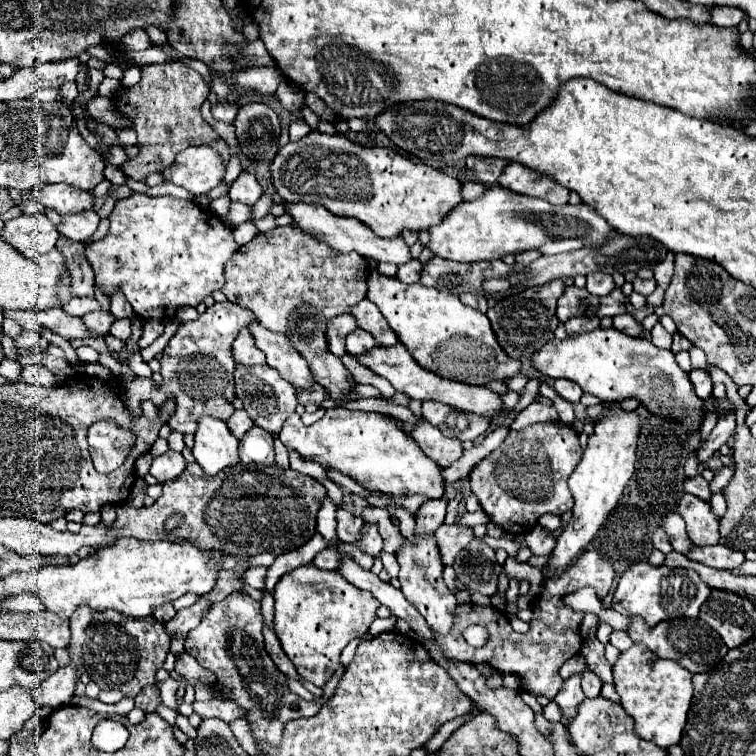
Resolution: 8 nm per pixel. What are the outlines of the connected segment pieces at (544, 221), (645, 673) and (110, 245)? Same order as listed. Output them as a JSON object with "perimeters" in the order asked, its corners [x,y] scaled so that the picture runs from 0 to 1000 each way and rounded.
{"perimeters":[[[[653,245],[635,263],[608,269],[585,295],[574,298],[569,303],[566,327],[574,337],[595,345],[648,345],[698,329],[712,329],[717,337],[762,332],[775,324],[796,324],[807,319],[810,308],[807,295],[775,269],[733,274],[725,266]]],[[[849,851],[823,861],[810,888],[823,935],[841,954],[841,970],[873,988],[897,985],[915,927],[915,890],[886,872],[868,869]]],[[[175,255],[167,263],[153,266],[146,282],[146,306],[138,316],[114,327],[114,340],[122,348],[127,377],[140,388],[159,380],[172,398],[177,414],[188,422],[228,422],[235,406],[259,406],[272,390],[280,390],[296,377],[296,351],[315,332],[307,311],[307,300],[291,292],[288,284],[267,279],[257,266],[238,266],[225,258],[198,261],[190,255]]]]}

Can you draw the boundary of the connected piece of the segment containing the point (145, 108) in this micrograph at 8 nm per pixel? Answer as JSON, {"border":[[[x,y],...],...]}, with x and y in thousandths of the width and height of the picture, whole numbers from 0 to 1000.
{"border":[[[222,81],[214,86],[185,89],[188,104],[177,115],[161,115],[151,126],[151,139],[177,160],[177,173],[183,176],[183,192],[188,194],[180,210],[169,210],[161,218],[167,234],[177,239],[193,239],[198,229],[220,224],[228,218],[233,205],[249,192],[280,192],[302,213],[299,189],[278,173],[278,165],[267,157],[265,142],[275,131],[278,118],[270,112],[265,97],[251,91],[246,83]]]}

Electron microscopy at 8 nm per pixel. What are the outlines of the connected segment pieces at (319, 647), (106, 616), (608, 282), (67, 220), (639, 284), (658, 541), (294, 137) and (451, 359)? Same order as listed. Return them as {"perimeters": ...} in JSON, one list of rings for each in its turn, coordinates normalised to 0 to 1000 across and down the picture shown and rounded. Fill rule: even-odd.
{"perimeters":[[[[413,745],[410,747],[399,747],[399,750],[373,761],[368,774],[362,776],[362,792],[365,792],[362,832],[365,832],[368,845],[373,848],[373,858],[381,866],[381,872],[389,877],[394,893],[399,898],[415,903],[418,909],[426,909],[442,893],[452,858],[468,843],[479,843],[487,835],[492,821],[497,819],[497,806],[503,803],[500,795],[489,784],[463,774],[450,758],[426,755],[426,753],[415,750]]],[[[153,808],[124,811],[124,816],[122,816],[122,821],[119,821],[116,832],[114,832],[114,851],[111,851],[111,885],[114,885],[114,890],[119,893],[119,898],[127,901],[127,903],[132,906],[132,911],[159,911],[167,922],[180,922],[180,919],[188,914],[188,909],[204,903],[204,898],[206,898],[206,888],[214,882],[214,877],[217,877],[217,872],[220,872],[220,866],[222,866],[222,858],[225,858],[225,843],[222,843],[217,827],[214,827],[212,821],[204,821],[204,816],[196,816],[196,819],[167,819],[167,821],[153,821],[153,816],[164,816],[164,813],[156,813]]],[[[780,361],[780,364],[775,364],[775,369],[778,369],[775,382],[780,382],[783,390],[796,393],[812,382],[812,369],[804,361]]],[[[116,276],[114,282],[85,284],[82,295],[77,298],[77,306],[95,319],[119,319],[124,306],[130,303],[130,295],[132,295],[130,282],[124,276]]],[[[839,369],[839,385],[849,388],[852,393],[857,393],[868,380],[868,372],[865,369]]],[[[868,700],[868,702],[865,702],[865,708],[862,708],[862,718],[865,718],[865,724],[873,726],[876,731],[886,731],[886,729],[889,729],[889,721],[886,721],[886,716],[884,716],[878,700]]],[[[393,155],[382,165],[382,185],[384,188],[396,187],[410,173],[411,173],[411,169],[402,160],[402,157],[399,155]]],[[[492,358],[487,369],[487,396],[500,403],[550,480],[582,499],[622,509],[643,509],[646,504],[669,504],[688,493],[690,480],[669,472],[653,446],[646,419],[614,403],[603,390],[553,374],[537,377],[521,366],[508,366],[500,358]]]]}

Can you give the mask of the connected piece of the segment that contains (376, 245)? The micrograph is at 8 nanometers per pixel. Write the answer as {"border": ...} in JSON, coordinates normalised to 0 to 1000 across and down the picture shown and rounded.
{"border":[[[378,269],[378,282],[386,284],[386,295],[394,298],[397,303],[402,303],[405,308],[413,308],[415,313],[421,313],[423,319],[434,321],[439,329],[447,329],[452,335],[463,335],[471,332],[484,343],[497,343],[497,345],[511,345],[511,348],[540,348],[545,345],[542,337],[542,327],[537,324],[537,319],[532,313],[519,313],[519,316],[505,316],[500,313],[492,303],[484,303],[484,298],[479,298],[474,290],[463,290],[463,287],[447,287],[442,282],[437,282],[434,276],[429,276],[426,271],[407,271],[407,269]]]}

